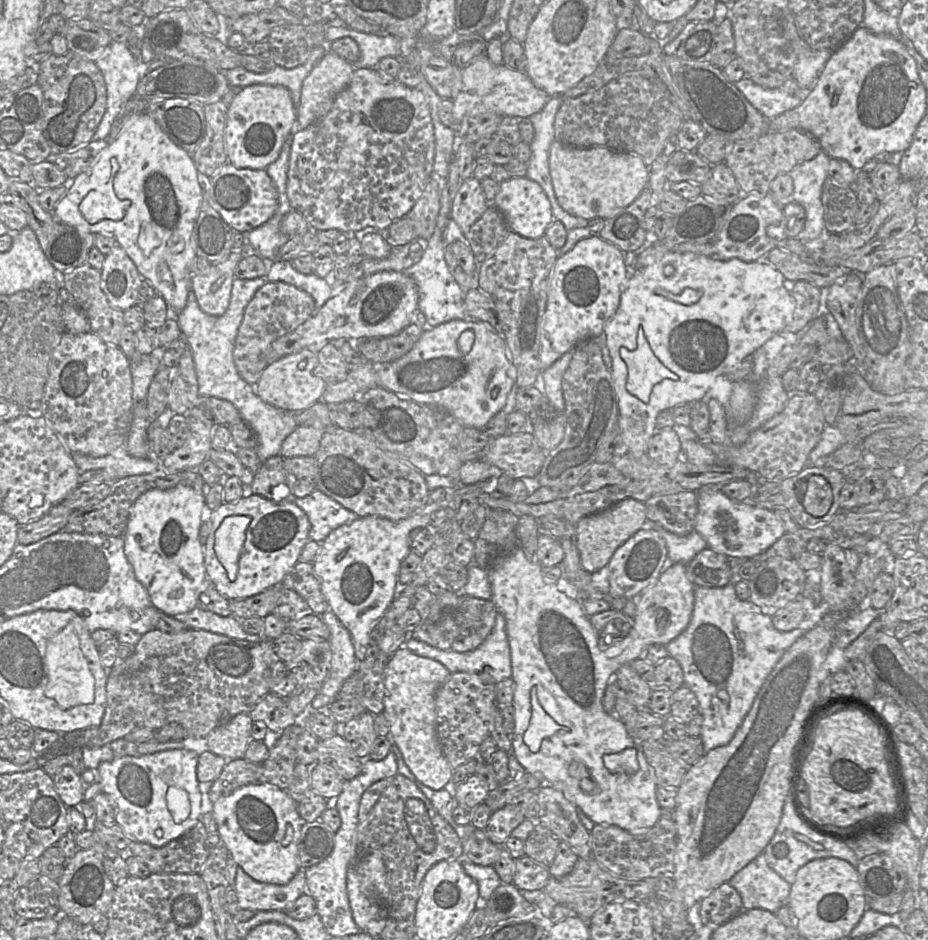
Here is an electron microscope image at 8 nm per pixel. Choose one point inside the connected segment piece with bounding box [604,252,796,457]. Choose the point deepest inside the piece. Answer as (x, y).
(687, 318)

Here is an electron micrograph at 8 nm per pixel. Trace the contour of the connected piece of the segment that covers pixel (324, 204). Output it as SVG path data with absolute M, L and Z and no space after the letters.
M376 68L355 69L349 84L336 96L329 112L310 127L293 135L287 181L287 195L292 210L301 213L310 229L317 231L336 229L341 233L350 234L381 232L406 215L421 196L433 172L434 150L434 128L430 108L424 94L418 89L405 86L397 79L384 79Z

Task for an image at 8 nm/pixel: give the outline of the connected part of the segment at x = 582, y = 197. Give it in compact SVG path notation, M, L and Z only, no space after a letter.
M554 140L550 146L549 168L558 204L569 214L587 220L608 219L628 207L648 186L650 168L636 154L614 151L603 146L577 148Z

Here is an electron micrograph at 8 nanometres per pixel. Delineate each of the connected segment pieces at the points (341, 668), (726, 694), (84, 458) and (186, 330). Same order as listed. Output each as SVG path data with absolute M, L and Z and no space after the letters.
M332 611L319 615L327 625L330 635L328 641L332 651L331 668L322 684L320 692L311 702L314 710L327 710L338 696L345 682L358 670L358 660L355 656L354 645L350 632L339 621Z
M734 584L723 587L707 588L697 586L694 589L694 606L686 629L667 646L668 656L674 658L683 672L683 685L696 696L700 715L703 716L701 739L704 753L727 745L734 737L765 680L782 655L807 631L796 628L783 632L777 630L772 617L763 614L751 600L740 600Z
M126 443L125 446L116 448L106 456L94 457L74 452L72 458L80 473L87 470L102 469L110 475L112 481L154 472L161 464L158 460L152 459L151 456L138 458L129 455L126 451Z
M267 276L255 279L235 278L229 307L222 316L206 314L200 308L194 291L190 290L187 305L177 316L181 333L184 334L192 352L199 395L227 400L238 409L242 418L257 434L258 445L255 450L261 462L280 455L282 443L296 428L296 415L301 412L278 408L263 401L256 394L256 386L243 380L234 364L233 349L245 310L255 293L267 282Z

